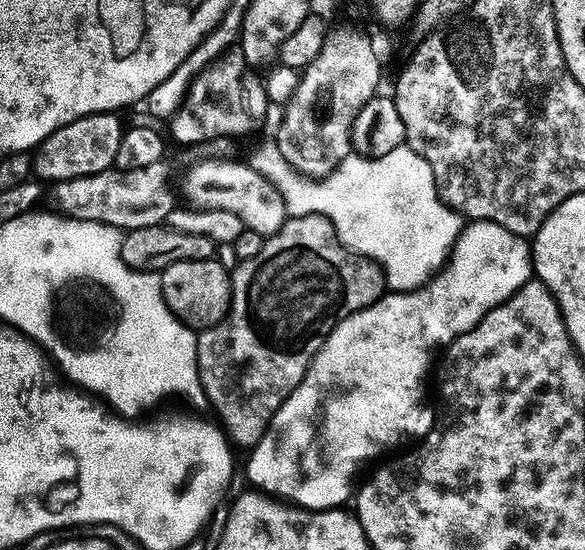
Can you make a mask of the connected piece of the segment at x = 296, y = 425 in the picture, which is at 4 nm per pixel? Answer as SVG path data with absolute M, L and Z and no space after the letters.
M477 219L470 224L472 225L469 228L467 226L460 228L450 251L447 253L446 263L435 273L435 275L437 274L436 277L433 275L427 282L421 283L411 290L389 291L364 309L362 314L349 315L347 317L348 324L346 320L346 322L341 322L333 328L331 336L326 337L324 340L324 347L319 348L316 352L316 357L312 359L312 365L308 367L306 379L300 383L299 388L295 388L292 391L291 396L284 399L284 405L274 414L272 424L266 430L266 434L258 441L256 447L251 449L249 456L252 457L248 460L248 476L257 483L255 484L257 487L263 488L268 492L274 491L277 495L287 498L303 508L313 510L334 508L345 503L343 500L348 496L348 483L351 482L352 475L356 472L356 463L359 460L374 459L379 452L384 452L387 448L394 447L403 436L416 436L415 438L427 436L434 423L434 412L433 409L431 412L426 405L420 404L420 391L424 388L424 375L428 372L428 363L432 360L432 351L435 348L440 348L439 350L447 349L448 345L456 341L459 336L466 334L473 328L473 321L471 319L468 321L468 316L472 316L471 318L482 317L491 308L496 308L504 300L509 300L530 279L534 272L530 244L525 237L516 236L502 225L495 224L490 220Z

